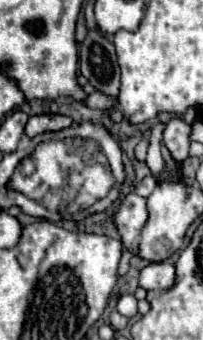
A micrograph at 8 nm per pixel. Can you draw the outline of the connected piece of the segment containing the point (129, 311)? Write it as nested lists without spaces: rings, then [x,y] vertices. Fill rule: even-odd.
[[[122,295],[118,299],[118,311],[126,317],[136,317],[138,315],[138,307],[136,307],[136,297],[134,295]]]

